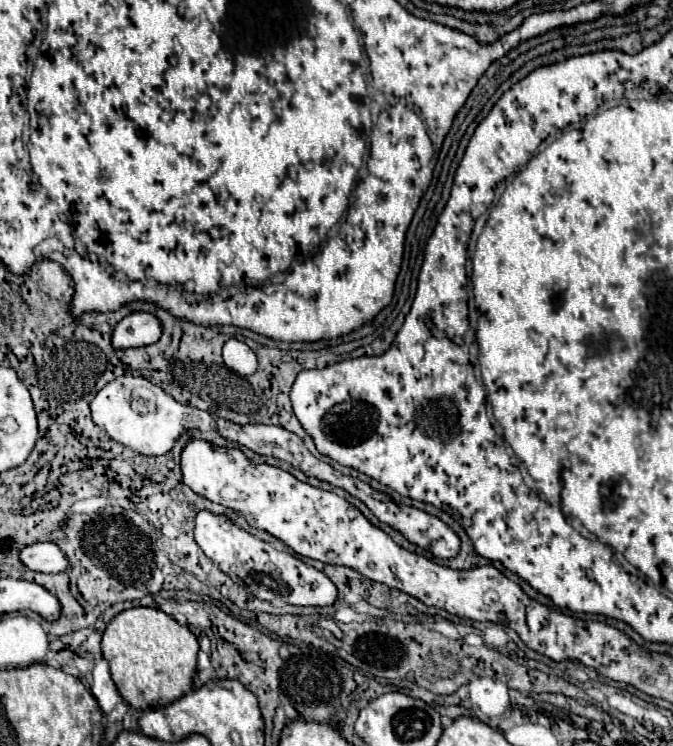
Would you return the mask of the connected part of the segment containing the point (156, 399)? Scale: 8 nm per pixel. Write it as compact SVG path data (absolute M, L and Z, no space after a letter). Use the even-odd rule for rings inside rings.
M122 375L108 383L92 401L92 419L98 427L102 427L114 441L134 449L142 455L164 455L172 449L178 435L186 429L208 431L218 425L218 417L200 411L190 405L178 403L174 397L162 391L162 387L154 385L144 377Z

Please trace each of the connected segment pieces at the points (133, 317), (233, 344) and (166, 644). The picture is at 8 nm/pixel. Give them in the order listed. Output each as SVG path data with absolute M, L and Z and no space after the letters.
M134 311L116 325L112 341L116 349L146 347L158 341L160 335L162 335L162 323L156 315L146 311Z
M234 337L228 339L224 345L224 363L243 377L254 374L258 367L254 351L246 343L242 343Z
M132 607L122 613L118 613L104 631L102 637L102 653L104 659L110 663L112 679L120 691L120 695L130 703L130 707L142 711L150 705L166 705L170 701L176 701L182 697L182 693L188 693L192 687L192 677L196 671L196 653L198 653L198 641L194 633L180 625L174 617L166 615L164 611L156 607Z

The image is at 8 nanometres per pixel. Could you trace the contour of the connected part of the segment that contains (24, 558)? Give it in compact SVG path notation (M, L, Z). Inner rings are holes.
M54 543L28 545L20 551L18 557L30 571L40 571L40 573L60 573L68 565L64 553Z

